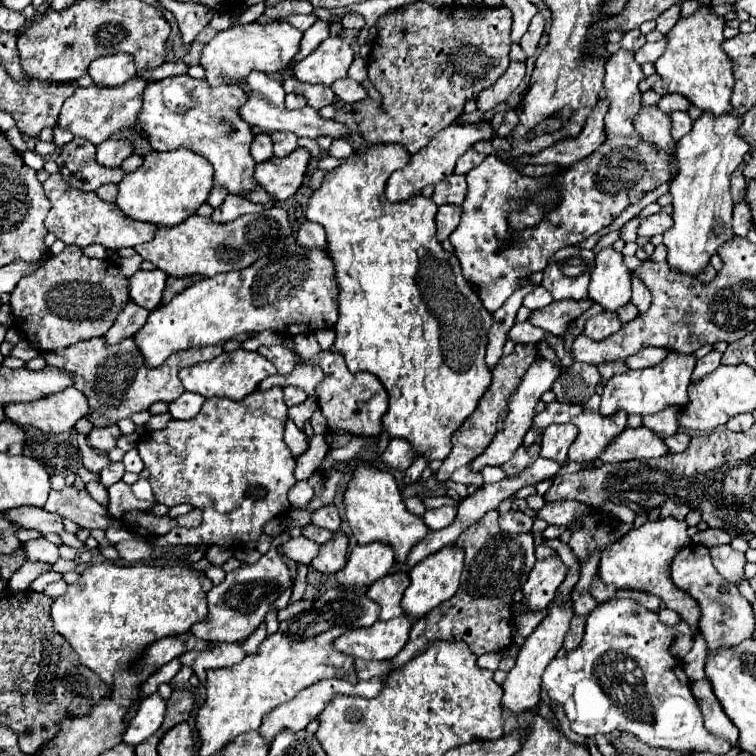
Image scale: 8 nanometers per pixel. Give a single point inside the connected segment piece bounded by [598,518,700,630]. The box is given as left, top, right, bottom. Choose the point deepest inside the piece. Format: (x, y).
(641, 561)

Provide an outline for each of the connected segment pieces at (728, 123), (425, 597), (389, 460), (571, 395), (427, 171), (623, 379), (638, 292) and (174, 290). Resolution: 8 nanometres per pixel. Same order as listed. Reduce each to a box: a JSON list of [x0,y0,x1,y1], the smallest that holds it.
[[664,114,750,276],[402,546,464,622],[382,438,414,470],[552,360,600,404],[386,122,492,202],[600,352,696,416],[632,276,652,314],[164,276,194,304]]

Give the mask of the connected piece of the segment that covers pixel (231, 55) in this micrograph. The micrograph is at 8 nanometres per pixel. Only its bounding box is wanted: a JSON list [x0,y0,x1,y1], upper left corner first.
[200,22,302,86]

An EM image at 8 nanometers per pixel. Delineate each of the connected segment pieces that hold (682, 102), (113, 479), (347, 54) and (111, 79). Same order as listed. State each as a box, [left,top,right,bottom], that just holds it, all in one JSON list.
[[658,94,690,114],[100,462,124,488],[294,36,354,86],[88,54,136,88]]

